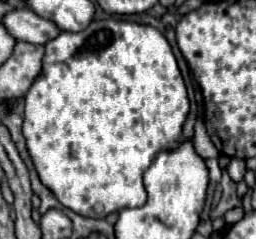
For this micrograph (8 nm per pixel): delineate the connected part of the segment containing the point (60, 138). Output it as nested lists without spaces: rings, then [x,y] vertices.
[[[93,20],[85,30],[77,32],[77,34],[69,34],[69,32],[61,32],[61,36],[57,36],[55,40],[49,40],[45,44],[45,56],[43,56],[43,70],[41,74],[35,78],[35,82],[31,84],[29,92],[25,94],[25,120],[23,120],[23,136],[27,142],[27,150],[29,156],[35,164],[35,170],[41,178],[41,184],[47,186],[53,196],[69,210],[87,216],[87,218],[105,218],[107,214],[113,214],[117,210],[129,208],[129,206],[143,206],[145,204],[145,186],[143,186],[143,172],[149,168],[149,164],[153,162],[155,154],[159,150],[167,150],[167,148],[175,148],[179,144],[181,138],[181,128],[183,122],[189,114],[189,100],[187,100],[187,90],[185,90],[185,82],[183,76],[179,72],[177,60],[173,56],[173,50],[169,46],[169,42],[165,40],[165,36],[153,28],[153,26],[145,26],[145,24],[137,24],[137,22],[123,22],[123,20]]]

